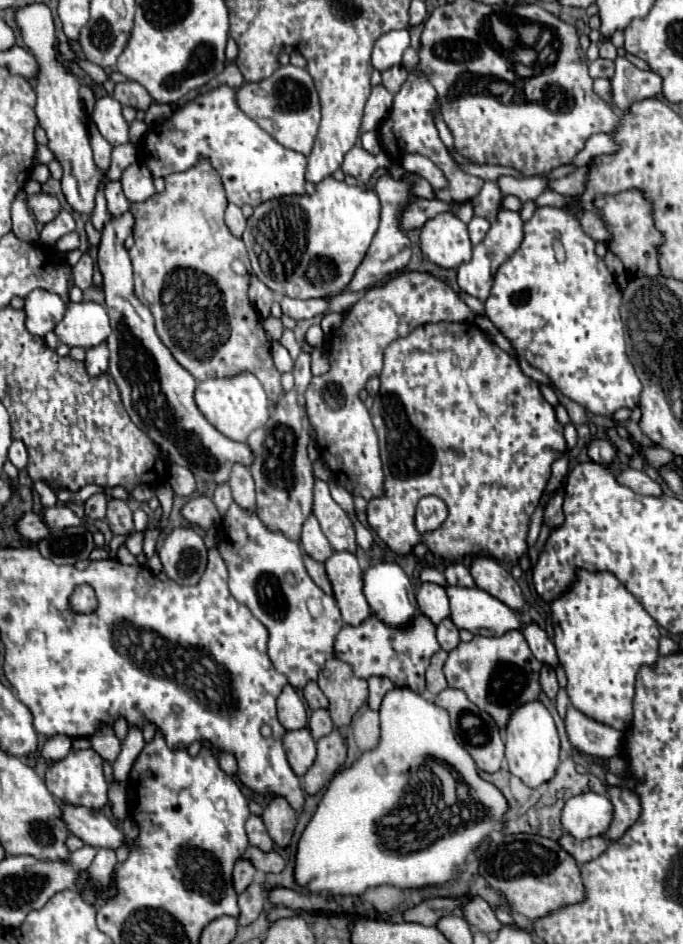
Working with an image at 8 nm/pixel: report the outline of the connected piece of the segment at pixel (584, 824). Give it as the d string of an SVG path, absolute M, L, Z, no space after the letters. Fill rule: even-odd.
M581 793L565 801L561 823L575 839L603 835L613 819L613 805L607 795Z

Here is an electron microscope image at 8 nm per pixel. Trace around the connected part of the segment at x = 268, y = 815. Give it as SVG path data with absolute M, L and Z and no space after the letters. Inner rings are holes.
M273 797L263 811L263 823L267 827L269 837L275 841L275 845L283 849L289 845L293 837L297 815L283 797Z

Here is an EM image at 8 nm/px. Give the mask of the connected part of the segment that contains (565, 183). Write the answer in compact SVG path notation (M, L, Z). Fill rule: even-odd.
M581 167L575 173L571 173L563 179L551 181L547 185L547 189L555 191L555 193L561 193L561 195L579 195L579 193L583 193L585 181L587 181L587 167Z

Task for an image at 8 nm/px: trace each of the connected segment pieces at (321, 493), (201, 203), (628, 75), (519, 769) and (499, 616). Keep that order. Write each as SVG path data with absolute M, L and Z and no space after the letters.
M315 481L315 503L313 503L313 515L319 519L323 533L327 535L331 547L335 551L347 551L355 553L355 529L347 517L347 513L331 499L329 487L325 481Z
M199 159L199 163L187 171L167 175L163 193L153 195L143 203L133 203L131 213L135 217L135 245L129 249L129 257L133 263L135 295L153 313L155 329L163 345L173 353L177 363L185 367L197 381L209 377L227 377L239 371L251 371L263 383L269 399L277 401L283 395L279 381L281 373L271 361L271 345L265 337L261 317L247 297L247 277L233 271L235 259L249 265L249 257L243 239L233 237L225 227L225 207L227 199L223 183L211 163L207 163L207 159Z
M625 57L615 59L613 85L613 103L619 111L627 109L629 103L649 99L661 93L661 77L653 71L641 71Z
M531 701L519 707L509 723L507 723L507 739L505 739L505 757L509 763L509 771L519 777L527 787L537 789L543 783L551 781L559 767L559 735L553 723L553 717L545 709L541 701Z
M449 587L447 595L450 603L449 617L457 629L467 629L473 635L505 635L507 631L519 629L521 625L515 611L479 587Z

